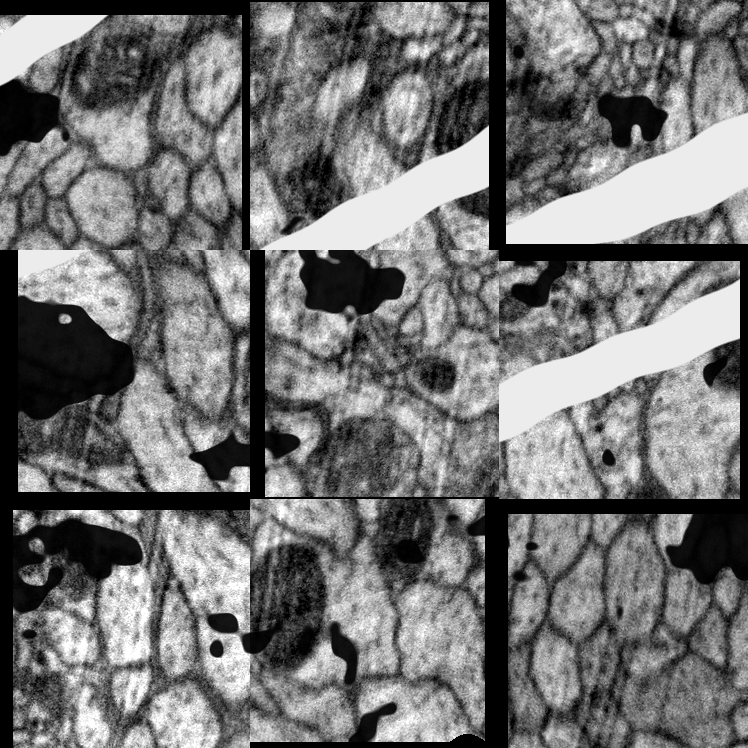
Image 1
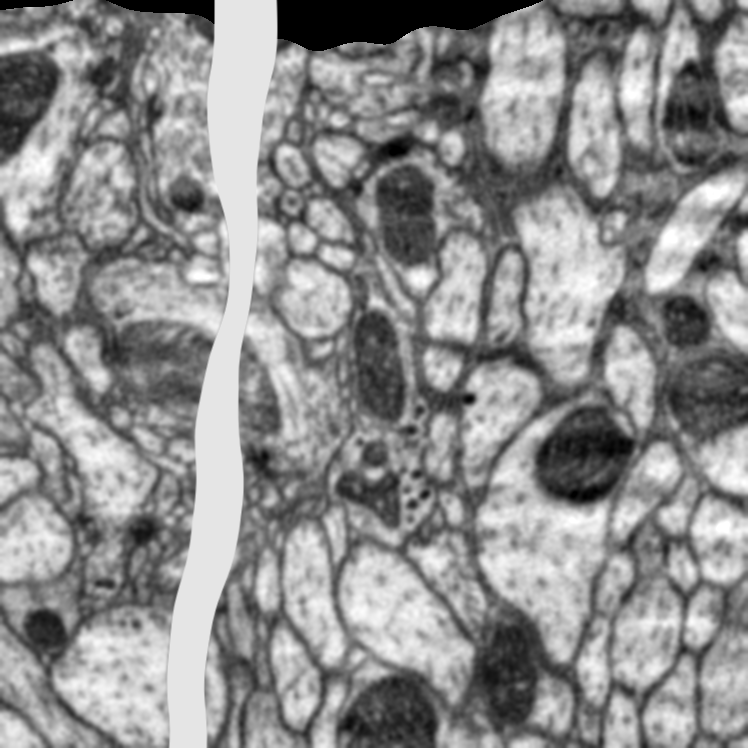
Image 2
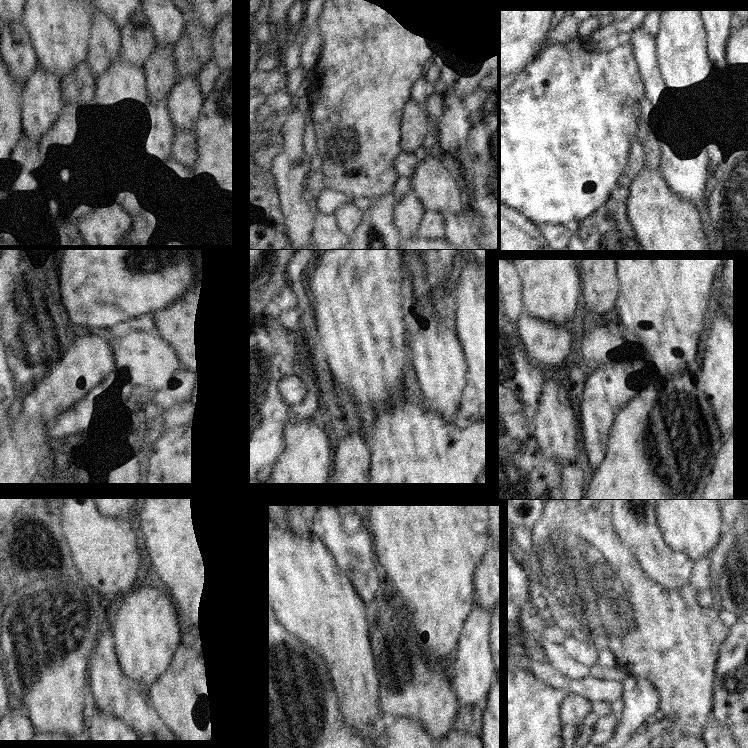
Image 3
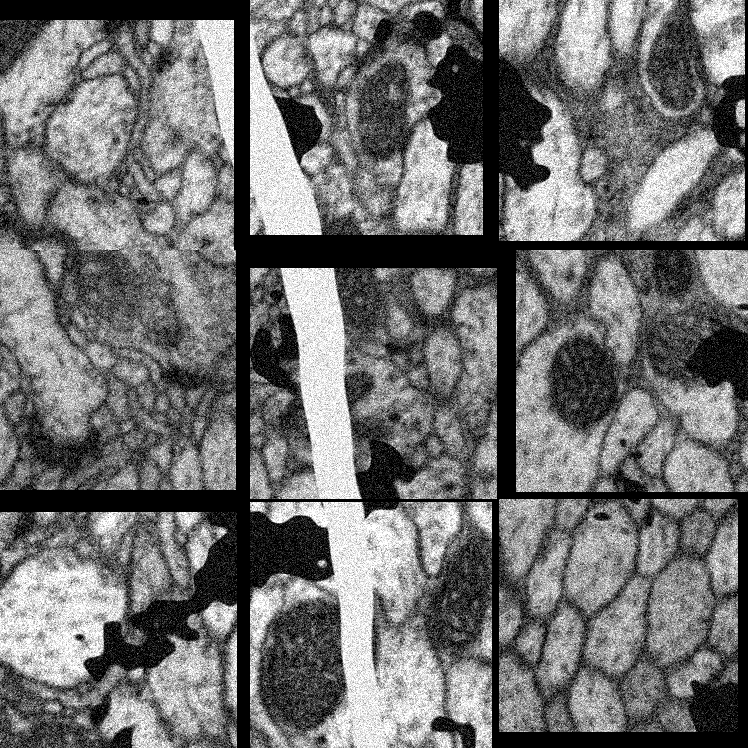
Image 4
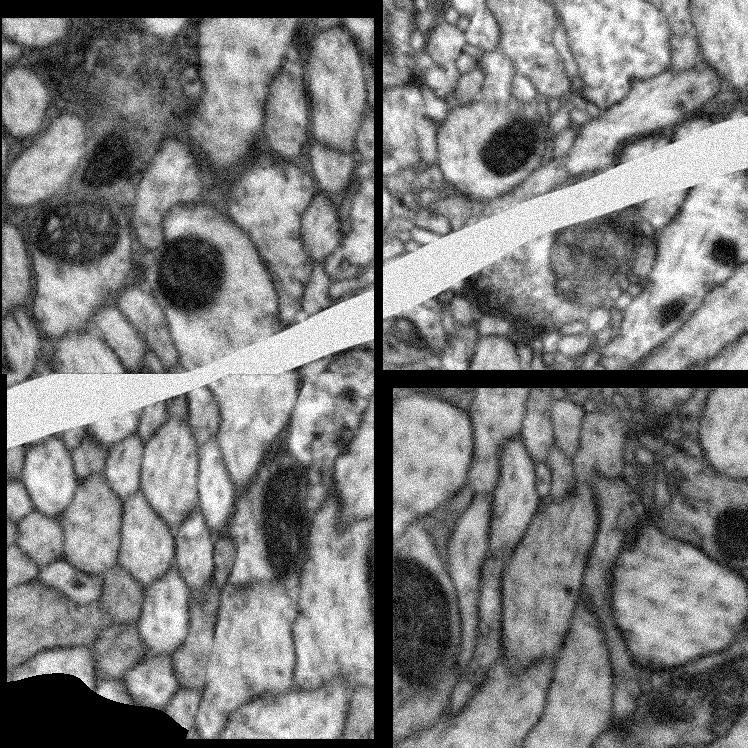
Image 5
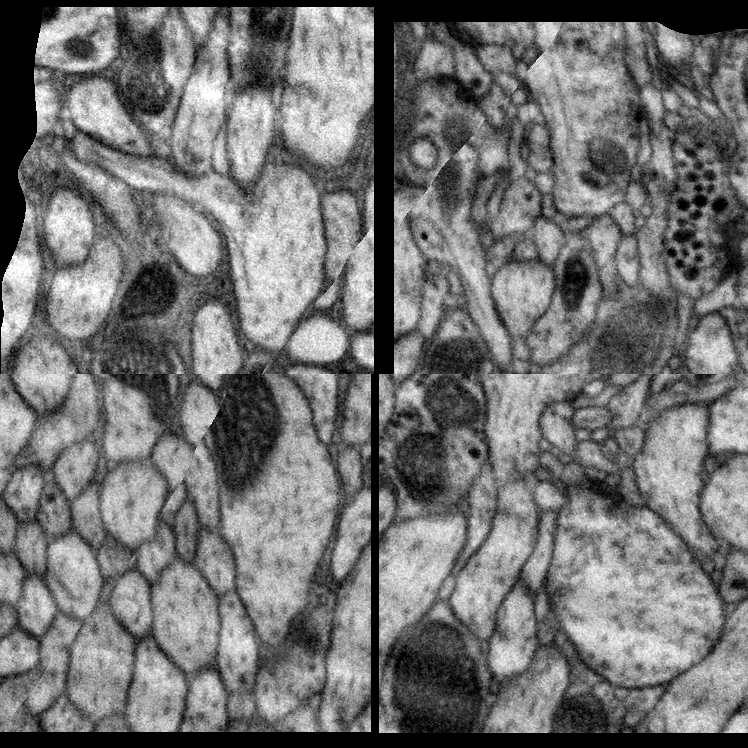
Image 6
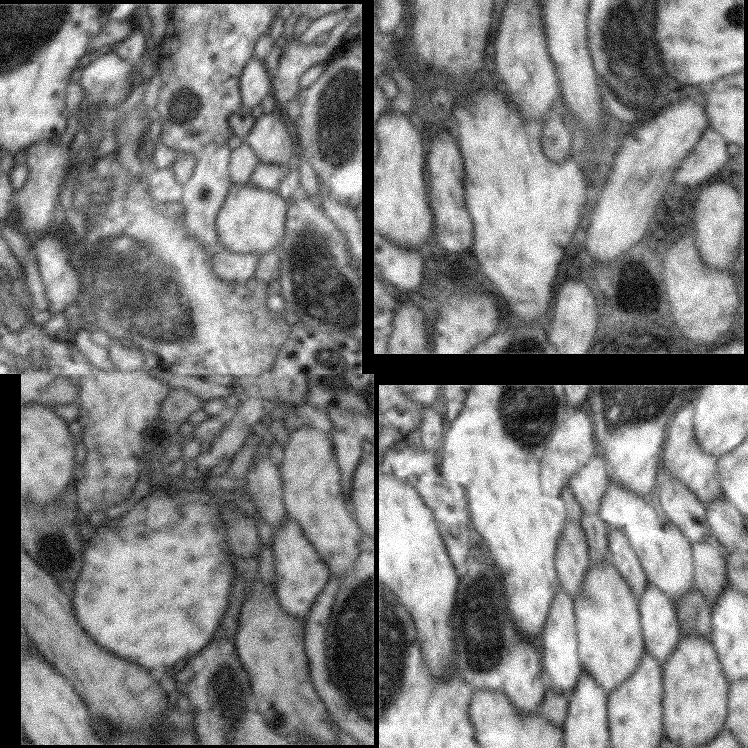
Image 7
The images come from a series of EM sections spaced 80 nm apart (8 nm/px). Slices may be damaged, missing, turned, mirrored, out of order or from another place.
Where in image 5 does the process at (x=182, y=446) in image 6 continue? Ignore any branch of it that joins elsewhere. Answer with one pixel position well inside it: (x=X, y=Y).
(x=118, y=332)

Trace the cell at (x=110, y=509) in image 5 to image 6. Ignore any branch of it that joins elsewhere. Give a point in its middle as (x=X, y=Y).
(x=101, y=662)

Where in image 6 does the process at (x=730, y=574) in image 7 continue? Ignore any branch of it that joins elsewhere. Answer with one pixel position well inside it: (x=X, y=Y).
(x=54, y=515)

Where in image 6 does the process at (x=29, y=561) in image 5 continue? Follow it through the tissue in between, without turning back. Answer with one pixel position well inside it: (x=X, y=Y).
(x=17, y=652)

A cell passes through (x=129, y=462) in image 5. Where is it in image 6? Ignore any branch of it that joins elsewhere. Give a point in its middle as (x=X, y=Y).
(x=131, y=596)

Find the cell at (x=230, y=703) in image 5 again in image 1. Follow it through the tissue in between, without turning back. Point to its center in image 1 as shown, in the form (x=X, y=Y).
(x=440, y=638)

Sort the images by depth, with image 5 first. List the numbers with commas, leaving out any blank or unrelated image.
5, 1, 4, 2, 7, 3, 6

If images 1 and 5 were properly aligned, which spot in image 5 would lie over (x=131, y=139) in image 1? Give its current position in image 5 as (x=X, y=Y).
(x=56, y=308)

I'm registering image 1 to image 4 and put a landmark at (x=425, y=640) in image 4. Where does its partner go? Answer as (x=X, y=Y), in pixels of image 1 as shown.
(x=374, y=583)

